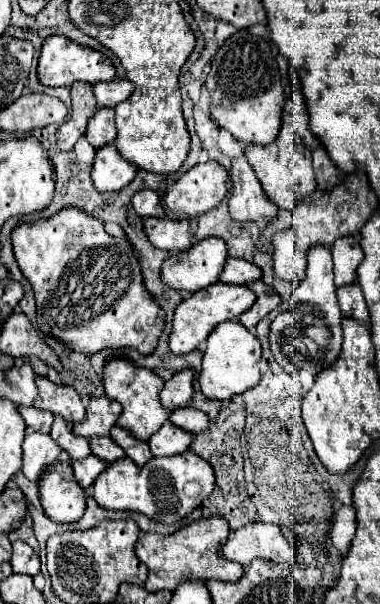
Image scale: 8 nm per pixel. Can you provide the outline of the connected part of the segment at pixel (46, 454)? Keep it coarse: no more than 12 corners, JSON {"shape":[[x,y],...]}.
{"shape":[[26,434],[22,474],[38,480],[60,448],[48,434]]}

